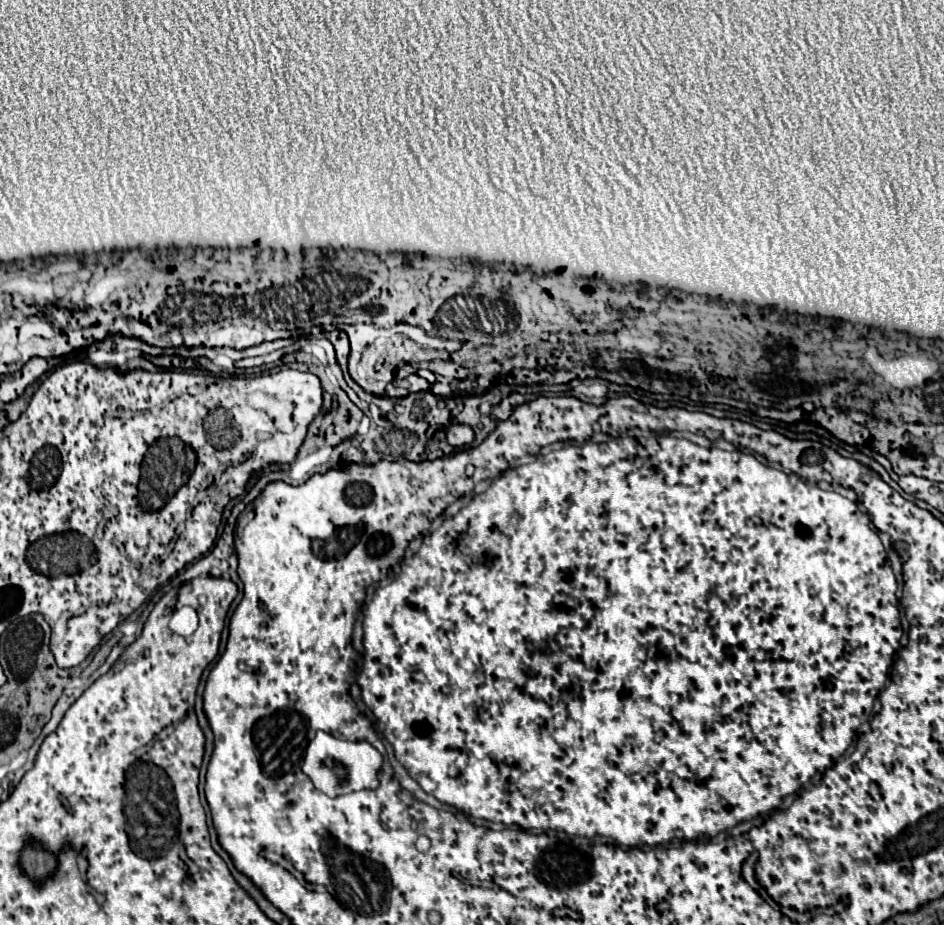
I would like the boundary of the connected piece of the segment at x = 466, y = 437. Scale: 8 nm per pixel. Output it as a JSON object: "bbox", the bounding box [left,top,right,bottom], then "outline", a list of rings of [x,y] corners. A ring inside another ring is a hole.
{"bbox":[446,424,474,448],"outline":[[[450,424],[446,428],[446,440],[454,448],[468,446],[474,440],[474,430],[468,424]]]}

